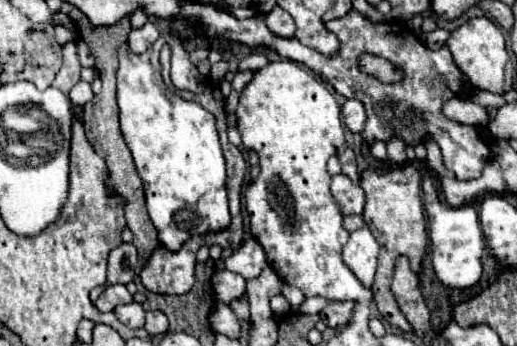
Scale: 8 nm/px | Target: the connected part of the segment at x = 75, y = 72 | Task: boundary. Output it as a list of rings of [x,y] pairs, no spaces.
[[[70,42],[66,46],[62,46],[62,56],[64,56],[64,62],[62,62],[62,68],[56,76],[56,80],[52,82],[52,86],[60,88],[62,92],[70,92],[70,88],[80,80],[80,62],[78,62],[78,54],[76,54],[76,44]]]

